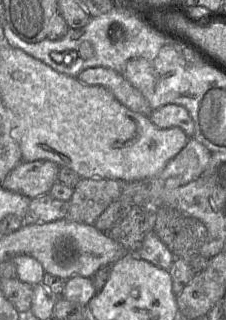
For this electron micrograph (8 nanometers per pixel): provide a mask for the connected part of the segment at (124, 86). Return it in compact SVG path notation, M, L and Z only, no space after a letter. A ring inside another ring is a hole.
M87 68L81 71L76 78L86 85L103 86L131 111L147 116L153 111L142 93L122 75L110 68Z

